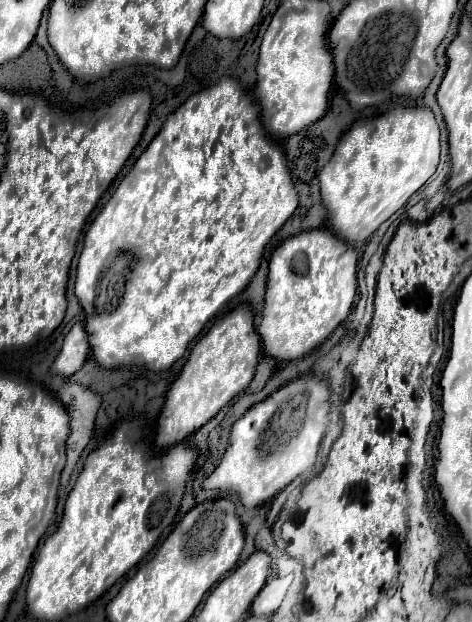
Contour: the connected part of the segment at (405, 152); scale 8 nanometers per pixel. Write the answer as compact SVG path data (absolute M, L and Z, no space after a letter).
M393 106L377 118L355 122L339 138L335 156L319 174L321 202L333 232L349 244L365 244L433 176L439 164L439 142L439 124L429 108Z

